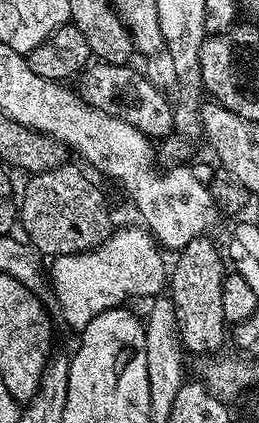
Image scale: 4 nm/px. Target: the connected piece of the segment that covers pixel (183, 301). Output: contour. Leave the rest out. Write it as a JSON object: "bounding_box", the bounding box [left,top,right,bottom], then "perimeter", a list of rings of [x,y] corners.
{"bounding_box":[169,235,229,355],"perimeter":[[[204,235],[202,237],[198,237],[197,239],[193,239],[192,242],[189,242],[187,246],[185,246],[183,249],[178,250],[177,256],[179,257],[176,259],[176,261],[173,261],[173,268],[170,270],[169,273],[169,296],[171,298],[172,303],[175,305],[176,309],[176,315],[179,320],[179,338],[182,341],[184,350],[188,354],[191,353],[211,353],[207,355],[215,355],[218,353],[215,353],[218,351],[219,348],[223,345],[223,336],[225,338],[228,336],[229,333],[229,326],[226,321],[223,319],[223,312],[221,311],[221,287],[223,286],[223,278],[225,276],[225,257],[224,254],[221,252],[220,246],[219,249],[217,246],[214,245],[213,242],[211,242],[212,238],[210,236]]]}

